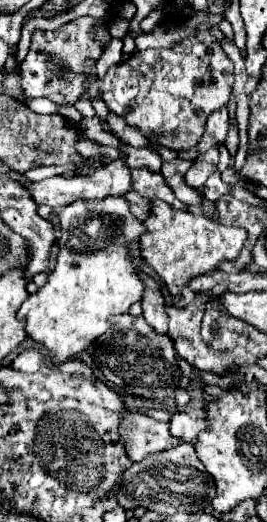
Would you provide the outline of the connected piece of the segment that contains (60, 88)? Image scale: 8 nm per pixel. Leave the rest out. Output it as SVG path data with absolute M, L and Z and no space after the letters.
M78 18L78 20L66 22L58 30L34 30L28 56L20 64L24 94L28 98L50 98L54 104L76 104L80 100L80 96L82 96L82 76L88 76L84 61L89 58L97 60L97 57L101 57L105 49L102 43L92 39L94 38L94 28L98 24L102 24L102 20Z

